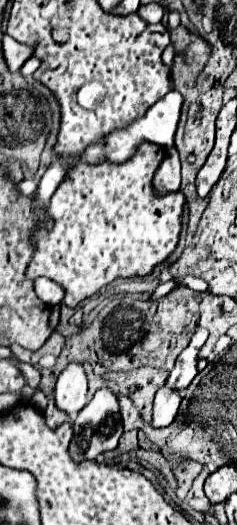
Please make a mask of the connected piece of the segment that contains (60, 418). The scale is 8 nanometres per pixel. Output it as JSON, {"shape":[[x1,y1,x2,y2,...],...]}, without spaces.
{"shape":[[53,399,48,403,46,411,44,411,44,415,46,415,48,427,52,427,52,429,54,429,54,427,58,427,60,423,64,423,64,421,70,421,70,417,56,407]]}

